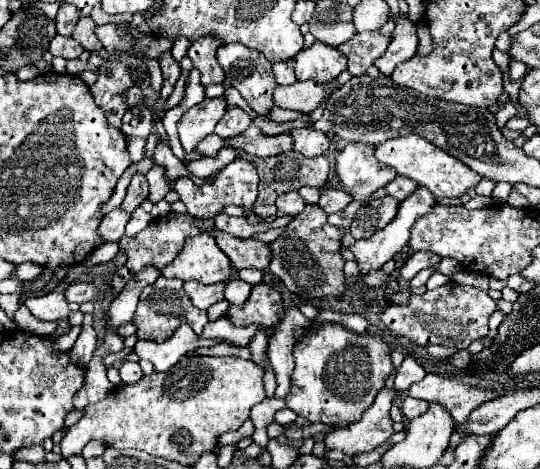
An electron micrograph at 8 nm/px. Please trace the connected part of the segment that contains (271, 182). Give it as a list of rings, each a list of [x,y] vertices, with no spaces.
[[[291,150],[289,154],[279,154],[279,156],[271,156],[271,158],[253,158],[251,154],[241,152],[241,158],[251,160],[257,166],[257,174],[259,174],[259,196],[255,202],[255,214],[261,218],[267,216],[275,216],[273,214],[273,204],[275,198],[289,192],[289,190],[299,190],[301,186],[323,186],[327,182],[329,176],[329,160],[325,156],[317,156],[317,158],[305,158],[301,154],[297,154],[295,150]]]

